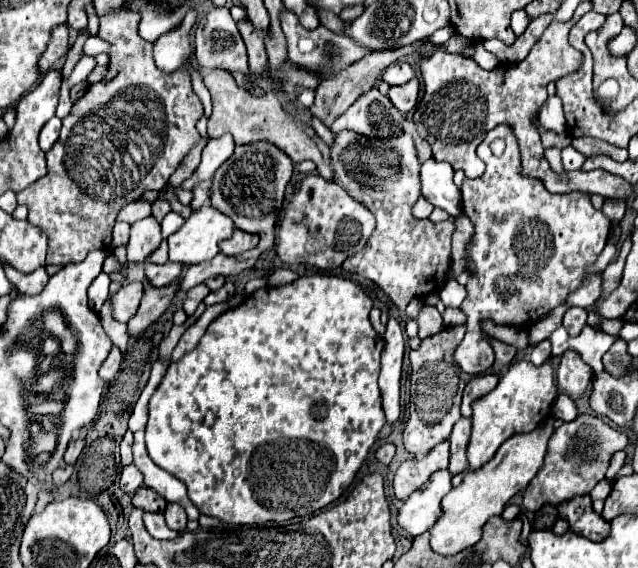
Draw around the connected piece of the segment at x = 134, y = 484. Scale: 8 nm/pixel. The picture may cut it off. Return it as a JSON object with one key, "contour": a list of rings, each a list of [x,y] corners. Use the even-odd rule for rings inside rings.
{"contour":[[[134,464],[124,466],[122,474],[120,474],[120,488],[128,494],[134,494],[140,486],[142,486],[142,472],[138,472],[138,468]]]}

